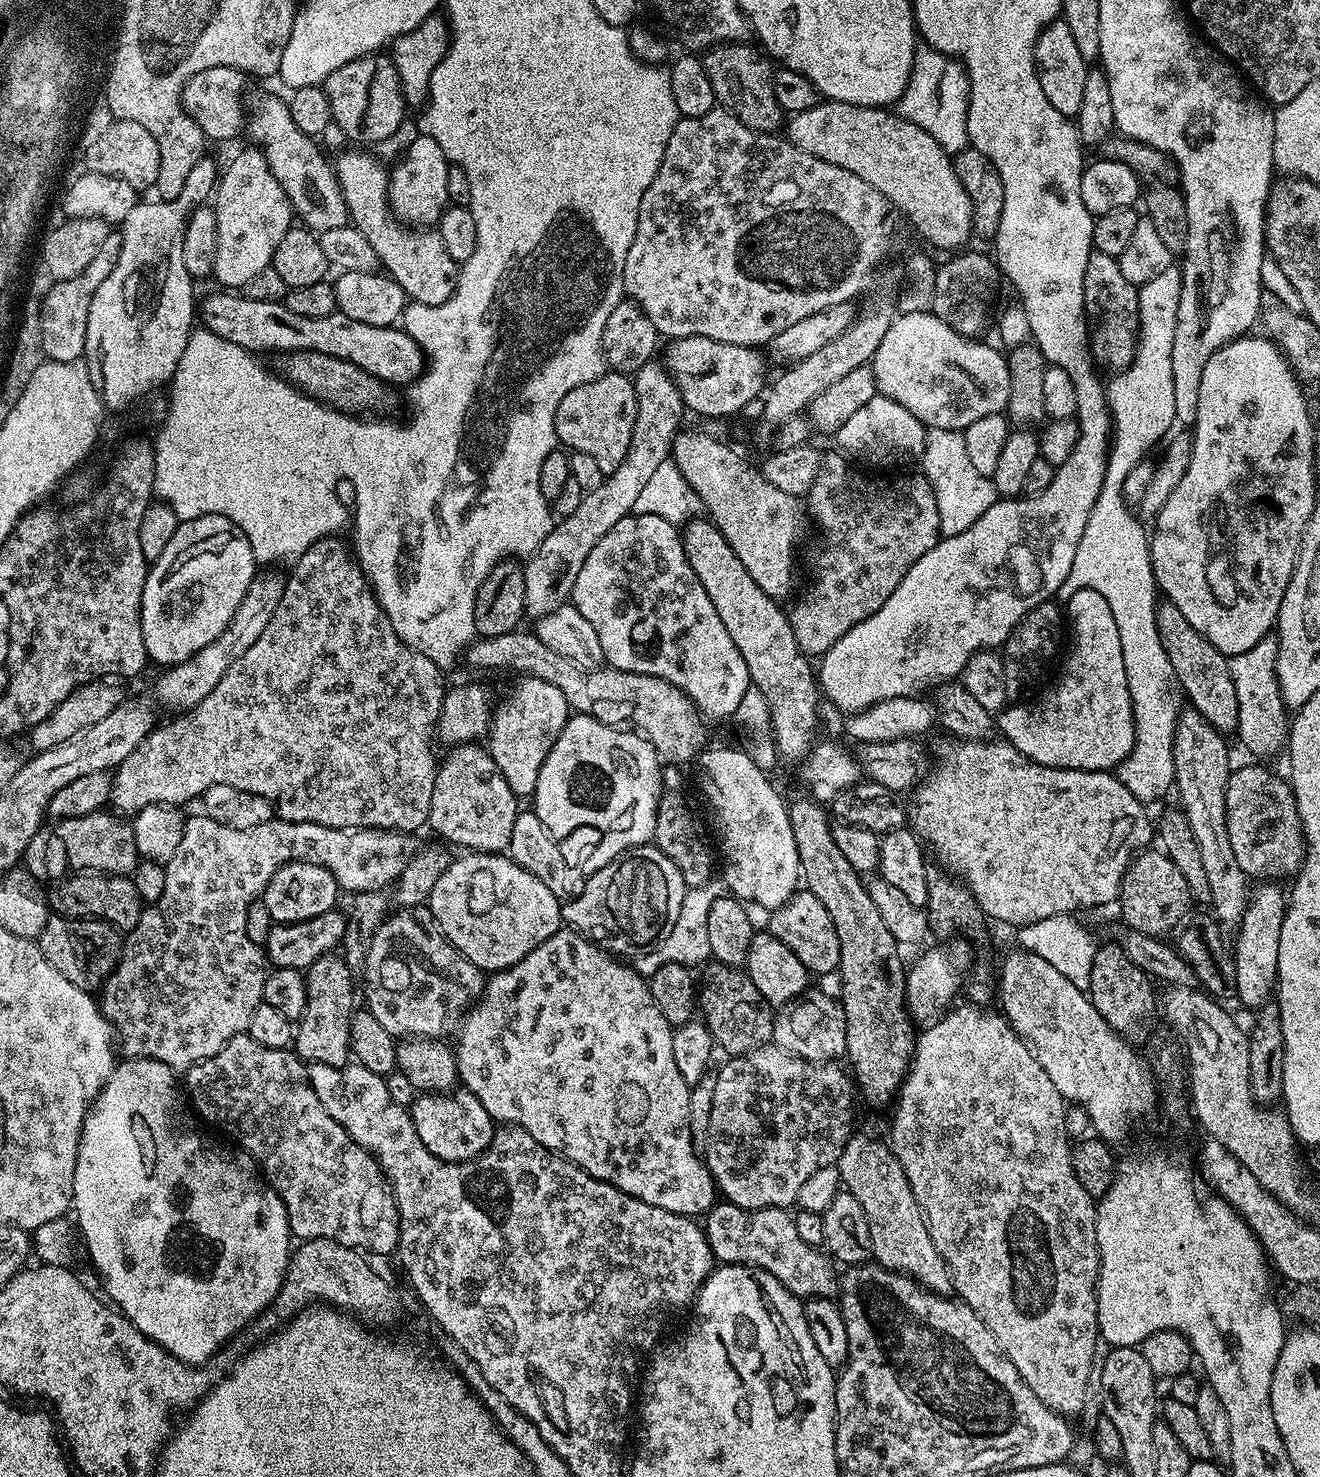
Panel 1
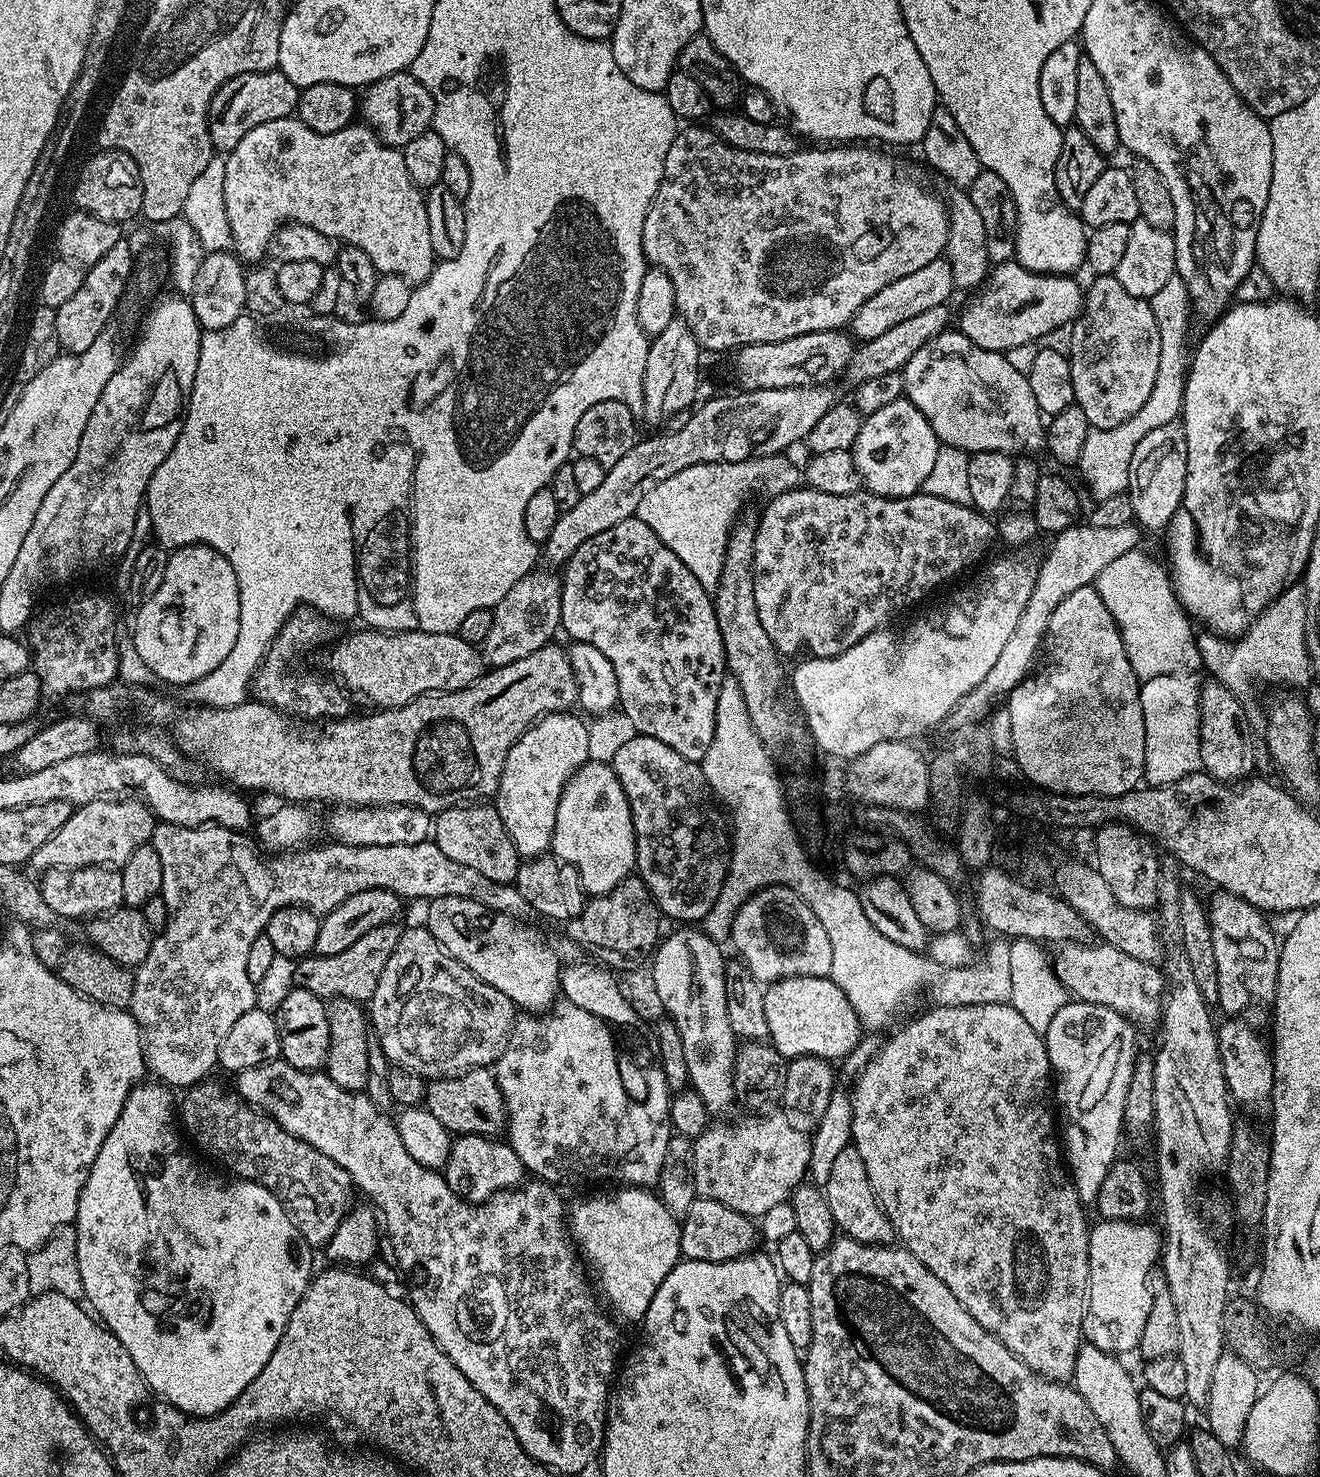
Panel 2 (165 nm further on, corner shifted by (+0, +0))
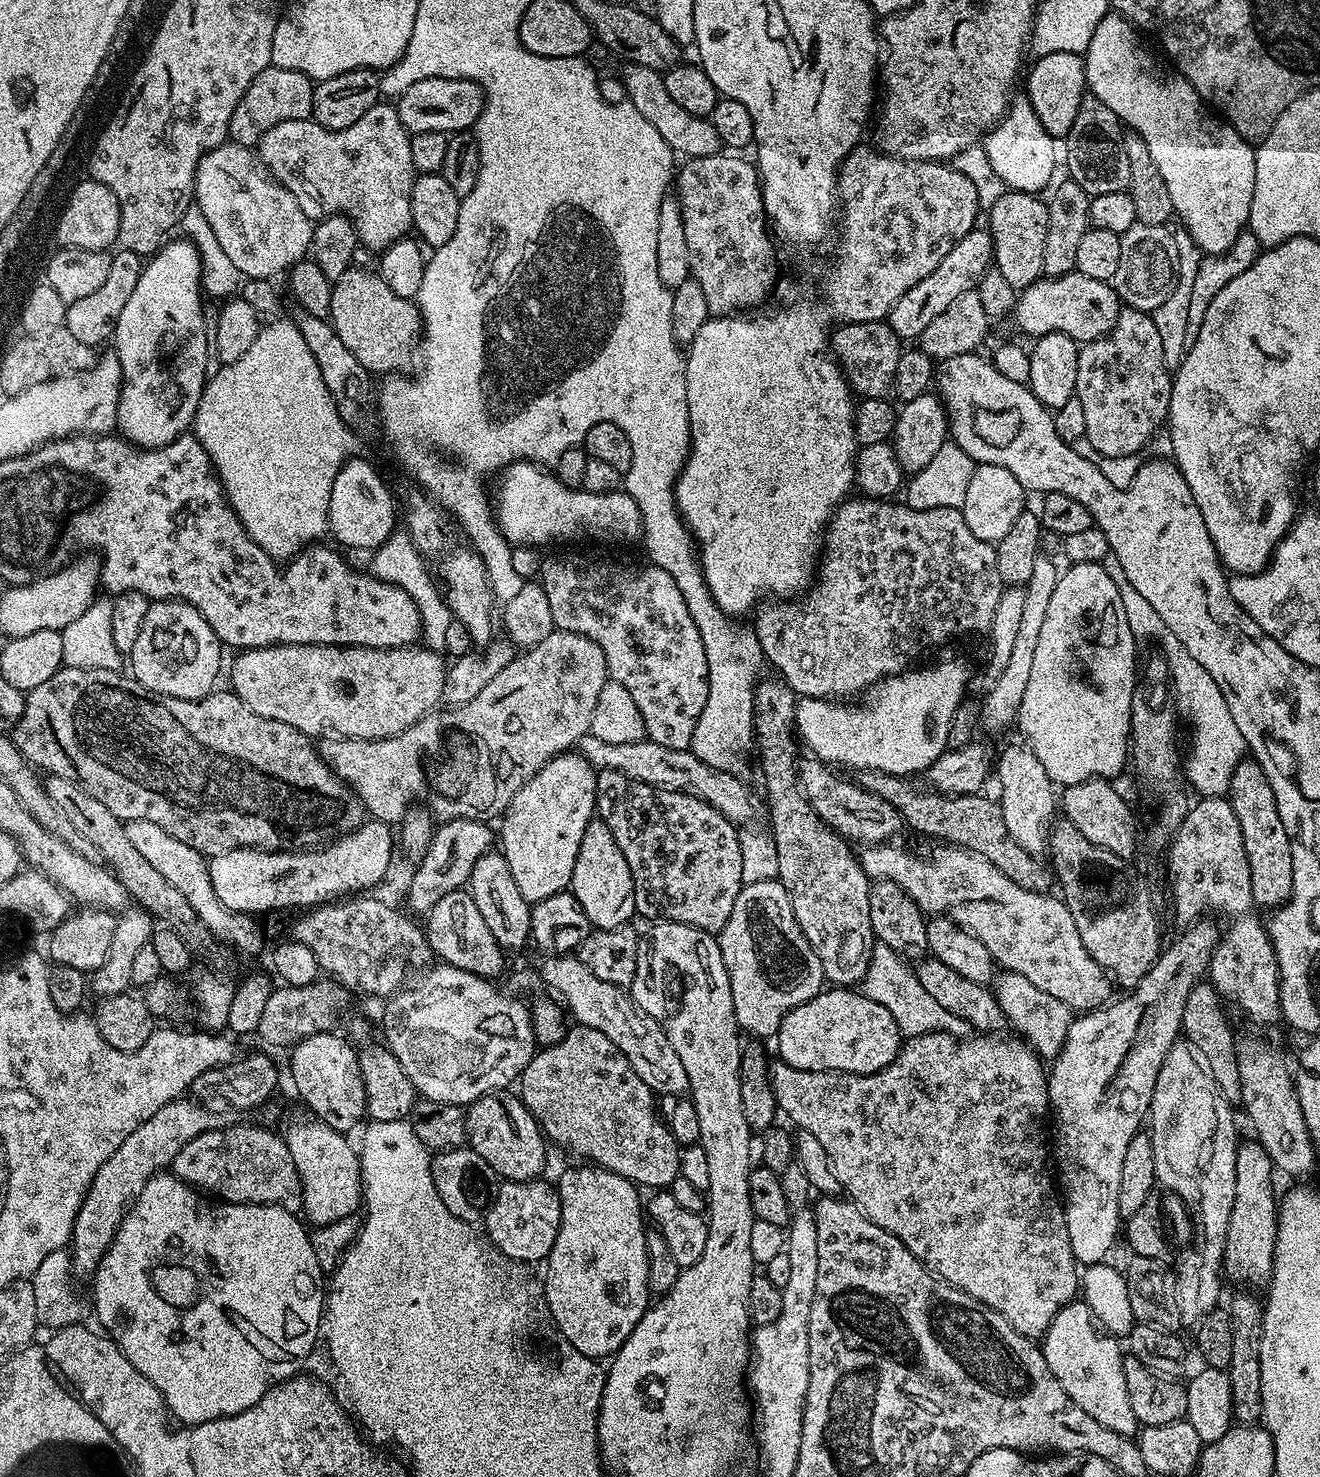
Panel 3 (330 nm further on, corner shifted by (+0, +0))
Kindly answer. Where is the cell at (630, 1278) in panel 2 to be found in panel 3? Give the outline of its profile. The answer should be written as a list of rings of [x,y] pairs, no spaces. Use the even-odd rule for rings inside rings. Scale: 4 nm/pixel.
[[[596,1165],[582,1166],[566,1169],[556,1181],[560,1224],[558,1236],[544,1264],[546,1274],[542,1298],[543,1301],[545,1298],[548,1310],[561,1334],[566,1337],[568,1346],[586,1357],[602,1360],[615,1355],[649,1307],[647,1229],[637,1185]]]

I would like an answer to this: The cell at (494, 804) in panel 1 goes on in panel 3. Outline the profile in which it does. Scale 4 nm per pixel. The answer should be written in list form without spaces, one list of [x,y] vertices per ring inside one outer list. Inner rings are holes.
[[[490,850],[486,855],[474,864],[474,870],[471,872],[471,878],[468,883],[468,893],[472,901],[478,907],[478,912],[486,921],[500,947],[505,950],[511,948],[520,948],[527,945],[531,937],[530,918],[531,905],[524,899],[522,892],[515,885],[514,874],[510,871],[510,866],[506,863],[503,853],[496,850]]]

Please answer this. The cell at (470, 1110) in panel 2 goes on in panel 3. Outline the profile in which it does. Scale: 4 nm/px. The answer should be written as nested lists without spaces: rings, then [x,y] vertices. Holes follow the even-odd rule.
[[[497,1090],[487,1092],[484,1096],[479,1096],[474,1103],[467,1105],[464,1122],[466,1124],[467,1147],[472,1148],[483,1158],[485,1165],[489,1169],[500,1175],[504,1180],[535,1180],[541,1175],[544,1168],[544,1144],[546,1137],[540,1130],[540,1124],[528,1112],[528,1107],[521,1102],[519,1095],[508,1090]]]

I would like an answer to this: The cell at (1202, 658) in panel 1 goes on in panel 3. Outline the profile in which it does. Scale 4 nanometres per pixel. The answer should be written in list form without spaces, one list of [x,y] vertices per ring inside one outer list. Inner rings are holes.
[[[1255,758],[1240,761],[1230,778],[1226,799],[1238,818],[1238,830],[1242,830],[1242,846],[1250,862],[1250,890],[1252,903],[1257,909],[1275,910],[1287,902],[1294,882],[1292,843],[1278,815],[1278,802],[1274,802],[1274,786],[1266,778],[1262,766]]]

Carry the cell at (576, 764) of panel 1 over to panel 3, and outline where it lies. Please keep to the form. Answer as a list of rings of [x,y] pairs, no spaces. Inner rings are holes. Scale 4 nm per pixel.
[[[593,818],[582,834],[582,846],[578,850],[578,862],[574,862],[574,874],[570,891],[572,896],[586,910],[586,918],[593,929],[622,928],[629,923],[631,916],[637,915],[636,903],[632,897],[634,882],[614,834],[605,826],[603,820]]]

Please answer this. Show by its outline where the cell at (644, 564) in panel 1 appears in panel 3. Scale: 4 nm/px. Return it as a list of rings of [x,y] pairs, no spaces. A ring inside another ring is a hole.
[[[545,555],[541,562],[538,583],[546,590],[546,599],[550,601],[550,614],[552,623],[559,631],[582,634],[598,646],[602,646],[602,654],[606,654],[608,675],[618,681],[626,690],[630,690],[630,698],[634,698],[634,706],[638,706],[638,712],[642,714],[644,731],[647,739],[658,742],[658,746],[670,746],[670,750],[689,750],[694,738],[694,726],[698,726],[698,718],[702,714],[702,706],[706,706],[708,697],[708,667],[706,666],[706,646],[702,642],[702,634],[698,634],[698,626],[695,625],[687,609],[686,600],[683,598],[678,582],[666,570],[651,562],[644,564],[615,564],[612,560],[591,560],[588,556],[549,556]]]

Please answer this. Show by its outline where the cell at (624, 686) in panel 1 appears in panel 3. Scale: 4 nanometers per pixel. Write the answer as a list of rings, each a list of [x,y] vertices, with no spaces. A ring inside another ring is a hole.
[[[271,644],[265,648],[250,648],[241,651],[237,655],[240,657],[233,662],[230,688],[238,698],[242,698],[242,702],[246,702],[246,706],[250,706],[250,710],[254,710],[254,714],[262,714],[262,718],[270,718],[274,722],[286,722],[286,726],[294,726],[309,738],[320,738],[325,734],[367,740],[390,738],[414,726],[416,720],[421,720],[444,699],[444,679],[448,673],[445,657],[431,647],[420,647]]]

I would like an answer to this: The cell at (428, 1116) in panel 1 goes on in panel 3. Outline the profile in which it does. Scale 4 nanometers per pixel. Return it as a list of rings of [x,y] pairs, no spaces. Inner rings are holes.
[[[544,1178],[535,1180],[504,1180],[497,1190],[492,1205],[487,1205],[482,1216],[486,1239],[501,1257],[529,1266],[535,1260],[547,1260],[558,1236],[560,1224],[559,1194]]]

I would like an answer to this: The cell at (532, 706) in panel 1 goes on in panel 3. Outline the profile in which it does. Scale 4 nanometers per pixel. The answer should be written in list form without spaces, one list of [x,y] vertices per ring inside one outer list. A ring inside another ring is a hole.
[[[579,751],[556,756],[514,794],[498,828],[498,848],[514,874],[515,885],[530,905],[571,885],[582,834],[598,808],[597,769]]]

